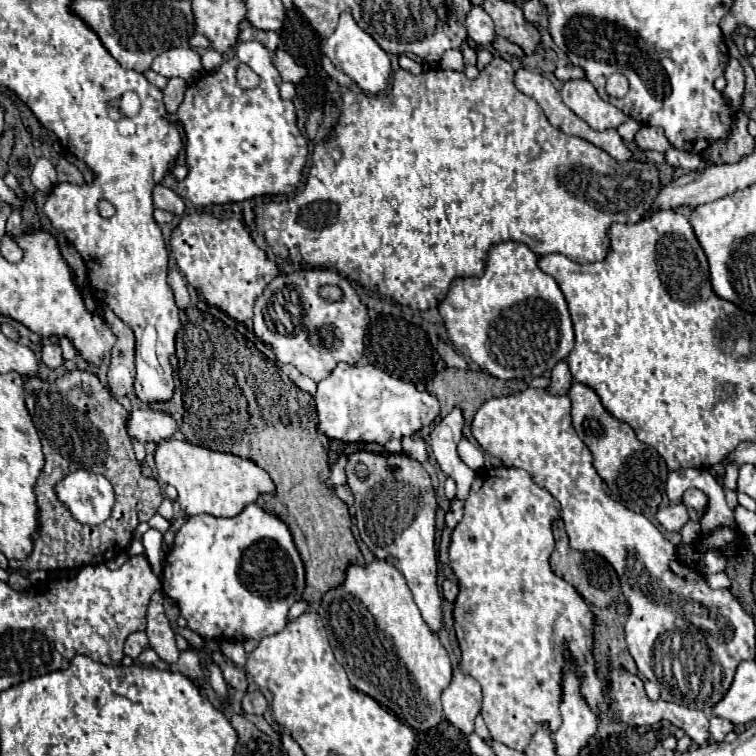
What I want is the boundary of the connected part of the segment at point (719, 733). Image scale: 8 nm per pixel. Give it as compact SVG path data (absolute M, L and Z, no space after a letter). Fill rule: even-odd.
M710 718L710 742L722 742L728 732L734 730L734 724L724 718Z

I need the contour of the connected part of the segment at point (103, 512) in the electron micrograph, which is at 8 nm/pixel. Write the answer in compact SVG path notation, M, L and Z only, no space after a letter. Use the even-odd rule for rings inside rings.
M76 470L58 482L56 494L82 524L104 522L114 506L112 484L102 474L86 470Z

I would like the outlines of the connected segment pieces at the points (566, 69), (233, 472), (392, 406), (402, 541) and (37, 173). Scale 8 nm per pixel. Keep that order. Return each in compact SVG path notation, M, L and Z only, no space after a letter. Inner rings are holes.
M572 64L556 68L554 75L558 76L560 80L564 80L564 82L566 82L566 80L574 80L574 78L584 78L586 76L582 68L578 68L578 66L572 66Z
M164 440L158 442L154 452L154 462L158 470L158 480L170 484L178 490L180 508L188 514L212 514L232 518L240 514L248 504L256 502L258 494L274 492L270 476L248 458L234 454L208 450L194 446L186 440Z
M340 362L332 374L318 382L314 394L318 430L328 438L344 442L386 444L392 438L412 436L438 416L438 400L428 392L418 392L414 384L392 378L374 366L352 366Z
M362 450L348 456L346 486L354 496L356 526L360 530L360 538L372 550L372 554L378 558L388 558L388 554L396 554L396 550L400 550L400 554L408 554L408 558L400 558L400 570L408 580L422 618L438 634L442 624L442 602L436 586L438 564L434 544L434 516L438 502L428 472L422 468L420 462L412 462L412 458L408 458L406 454L382 456ZM356 462L364 462L368 466L368 480L362 482L356 478Z
M40 156L36 160L36 164L32 166L32 176L30 176L32 184L36 186L36 190L40 192L50 192L56 186L56 170L52 166L52 162L44 156Z

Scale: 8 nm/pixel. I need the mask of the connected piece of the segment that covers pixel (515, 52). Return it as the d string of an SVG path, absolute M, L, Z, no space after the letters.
M500 36L494 40L494 50L498 54L510 54L510 56L518 56L518 58L524 56L524 50L520 46L516 46L516 44L508 42L506 38L500 38Z

